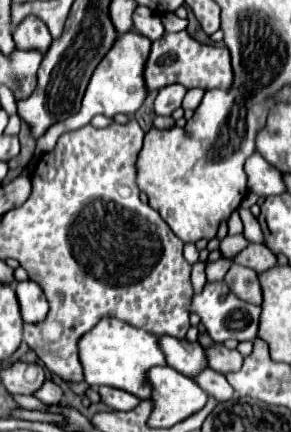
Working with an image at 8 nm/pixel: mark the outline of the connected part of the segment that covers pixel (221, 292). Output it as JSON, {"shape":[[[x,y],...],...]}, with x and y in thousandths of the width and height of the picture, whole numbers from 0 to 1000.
{"shape":[[[729,650],[729,655],[708,655],[687,678],[667,678],[660,683],[646,720],[653,725],[674,725],[687,734],[687,743],[708,757],[715,775],[742,794],[770,794],[777,785],[873,789],[880,785],[887,738],[893,738],[893,720],[900,715],[887,706],[866,706],[866,701],[832,697],[825,688],[811,688],[797,678],[797,669],[784,669],[784,660],[770,650]]]}

